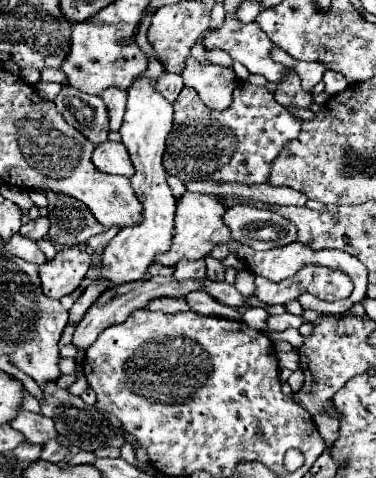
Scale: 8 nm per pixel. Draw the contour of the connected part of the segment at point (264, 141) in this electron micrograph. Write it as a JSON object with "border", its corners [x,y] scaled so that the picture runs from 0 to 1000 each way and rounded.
{"border":[[[638,174],[601,232],[553,228],[516,186],[489,182],[463,211],[463,266],[441,291],[436,349],[479,379],[707,383],[729,328],[793,278],[798,249],[739,220],[707,182]]]}

